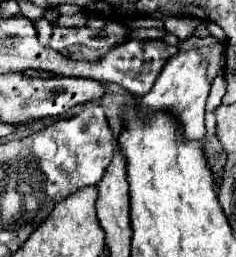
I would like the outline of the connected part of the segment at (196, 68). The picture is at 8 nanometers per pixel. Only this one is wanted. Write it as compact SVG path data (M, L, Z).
M192 47L188 51L178 51L164 69L160 71L154 87L150 93L146 93L140 99L140 107L150 107L150 111L166 109L166 111L176 111L180 115L180 121L184 125L184 135L186 139L202 139L206 129L204 129L204 105L210 93L210 81L208 81L208 61L204 59L200 47Z

